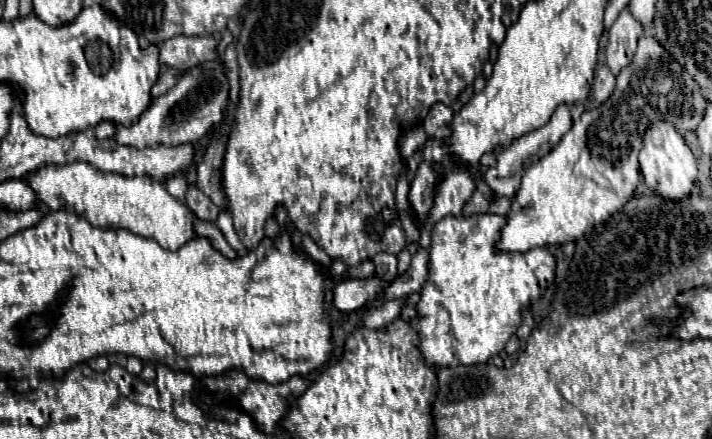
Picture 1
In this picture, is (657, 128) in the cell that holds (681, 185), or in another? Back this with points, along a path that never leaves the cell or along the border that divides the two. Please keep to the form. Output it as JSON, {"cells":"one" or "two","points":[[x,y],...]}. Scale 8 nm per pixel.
{"cells":"one","points":[[682,184],[667,142]]}

